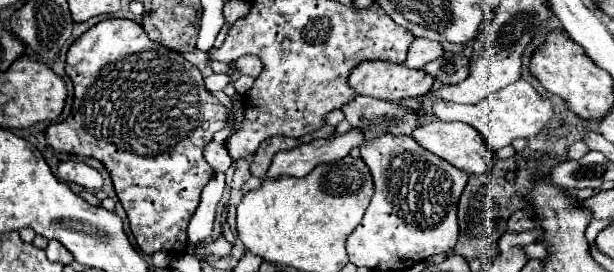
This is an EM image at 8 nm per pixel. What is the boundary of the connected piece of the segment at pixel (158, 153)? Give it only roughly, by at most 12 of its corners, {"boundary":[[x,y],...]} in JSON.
{"boundary":[[108,18],[46,130],[112,176],[144,254],[186,252],[226,106]]}

